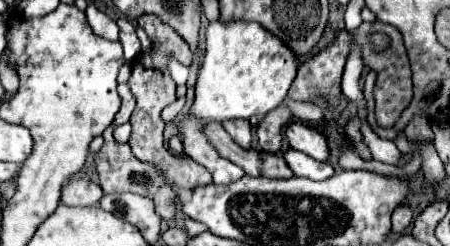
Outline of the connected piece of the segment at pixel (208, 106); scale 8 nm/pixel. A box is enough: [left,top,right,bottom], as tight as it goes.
[179,22,295,184]

